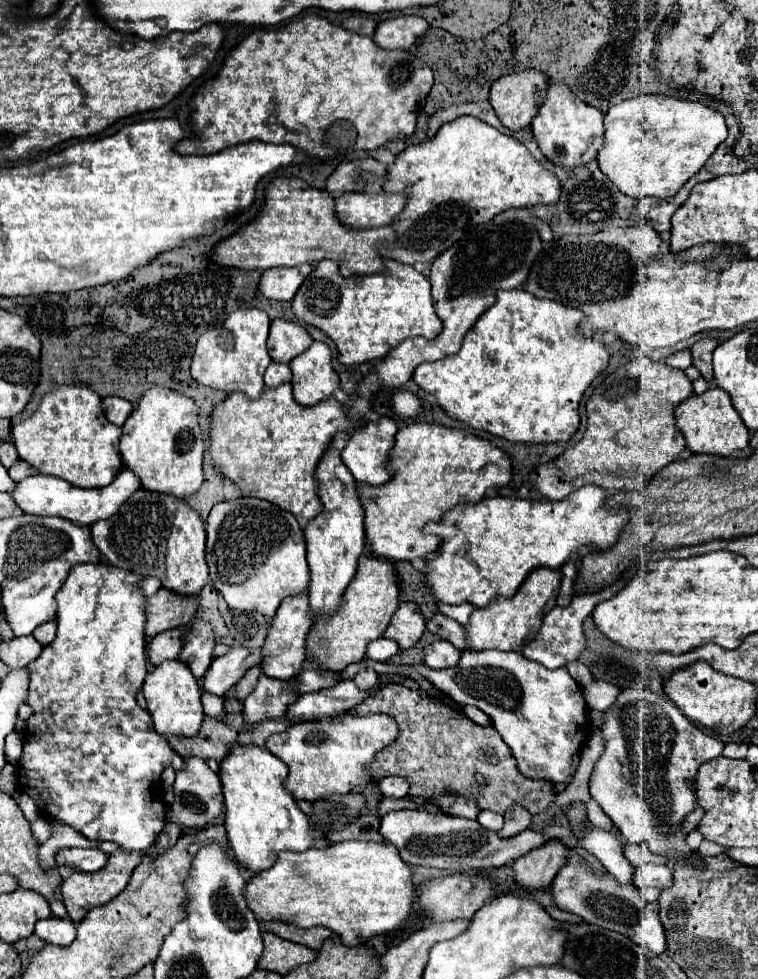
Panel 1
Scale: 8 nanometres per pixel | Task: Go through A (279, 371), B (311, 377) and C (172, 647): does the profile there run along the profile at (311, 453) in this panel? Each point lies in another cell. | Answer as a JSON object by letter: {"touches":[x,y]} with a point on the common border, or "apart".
{"A":{"touches":[278,385]},"B":{"touches":[305,405]},"C":"apart"}

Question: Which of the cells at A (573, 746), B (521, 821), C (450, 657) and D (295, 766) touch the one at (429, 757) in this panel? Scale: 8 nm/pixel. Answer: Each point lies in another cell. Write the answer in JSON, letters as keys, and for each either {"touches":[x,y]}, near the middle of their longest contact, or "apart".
{"A":{"touches":[516,760]},"B":{"touches":[520,805]},"C":"apart","D":{"touches":[385,745]}}

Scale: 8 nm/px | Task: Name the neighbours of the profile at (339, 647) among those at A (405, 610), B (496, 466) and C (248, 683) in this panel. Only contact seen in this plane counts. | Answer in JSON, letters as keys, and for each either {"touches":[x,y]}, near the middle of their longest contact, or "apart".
{"A":{"touches":[390,618]},"B":{"touches":[382,558]},"C":"apart"}

